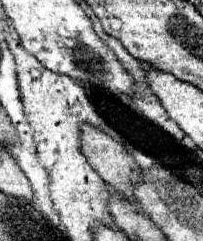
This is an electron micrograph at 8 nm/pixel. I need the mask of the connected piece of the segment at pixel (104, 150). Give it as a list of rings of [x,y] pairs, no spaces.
[[[84,124],[80,146],[82,154],[102,176],[102,180],[112,184],[114,190],[126,194],[126,198],[130,198],[130,182],[138,182],[140,168],[124,148],[124,144],[104,134],[100,128]]]

